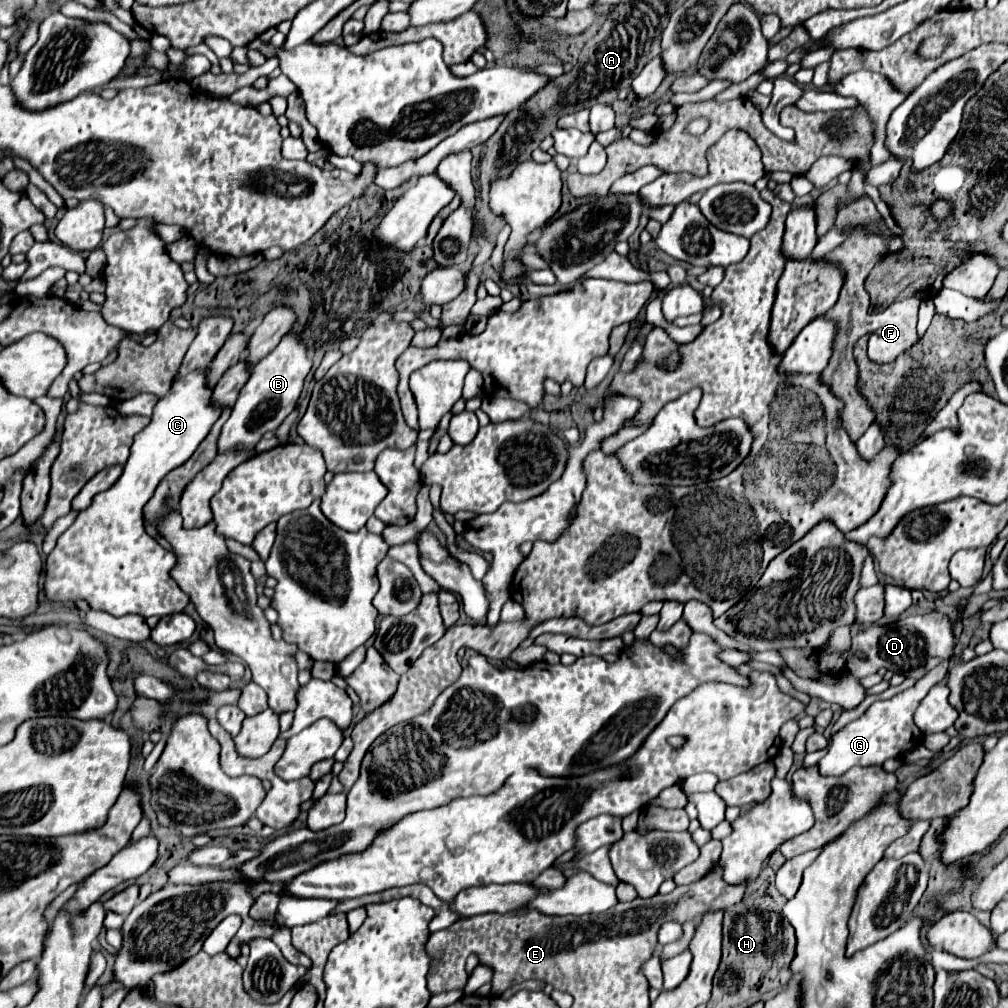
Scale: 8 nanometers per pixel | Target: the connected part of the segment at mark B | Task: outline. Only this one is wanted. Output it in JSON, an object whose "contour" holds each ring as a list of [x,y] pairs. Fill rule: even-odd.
{"contour":[[[288,332],[280,340],[280,344],[270,352],[270,356],[264,356],[252,368],[252,376],[248,384],[240,390],[240,396],[232,406],[232,414],[222,428],[218,440],[218,452],[226,452],[236,444],[244,444],[250,450],[262,440],[266,432],[278,430],[278,426],[286,420],[286,416],[296,408],[298,396],[304,386],[304,378],[308,376],[310,368],[312,368],[312,356],[308,354],[306,344],[296,332]]]}

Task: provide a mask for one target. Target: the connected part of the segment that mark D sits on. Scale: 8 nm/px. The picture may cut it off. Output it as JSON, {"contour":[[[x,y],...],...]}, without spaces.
{"contour":[[[930,612],[922,616],[906,616],[898,620],[890,620],[884,624],[872,624],[866,630],[858,632],[852,638],[852,648],[862,650],[866,660],[852,660],[850,674],[856,678],[864,678],[868,674],[886,668],[894,674],[904,674],[906,678],[922,678],[926,676],[936,664],[948,660],[952,656],[952,622],[942,612]]]}

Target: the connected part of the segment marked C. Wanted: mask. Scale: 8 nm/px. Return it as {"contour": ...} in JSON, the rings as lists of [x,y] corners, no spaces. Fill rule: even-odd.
{"contour":[[[198,368],[188,376],[174,380],[168,394],[156,402],[150,424],[142,432],[138,432],[120,480],[110,490],[98,494],[92,506],[82,510],[76,522],[58,538],[56,548],[48,554],[46,560],[44,588],[50,600],[74,602],[76,598],[84,598],[94,610],[104,610],[112,616],[138,614],[142,618],[150,616],[162,618],[174,612],[182,612],[186,608],[186,604],[190,602],[188,594],[182,592],[180,586],[170,576],[170,570],[176,564],[176,556],[172,556],[170,550],[164,550],[152,536],[146,534],[142,526],[142,508],[152,498],[160,480],[170,470],[182,466],[194,454],[198,444],[208,436],[212,424],[220,418],[220,408],[212,404],[212,388],[208,386],[206,374],[208,370]]]}

